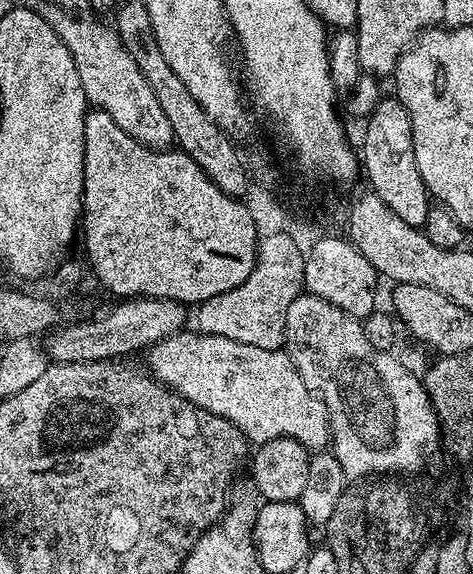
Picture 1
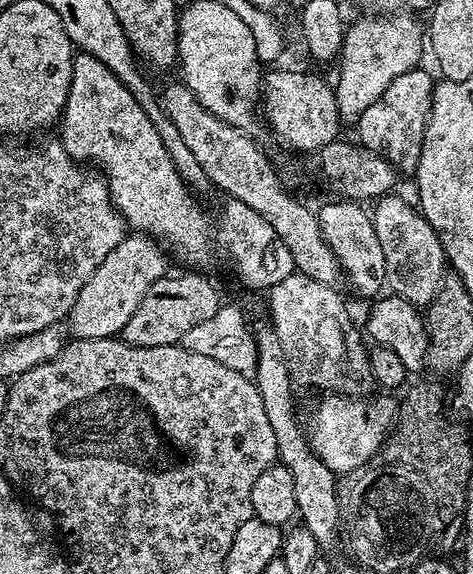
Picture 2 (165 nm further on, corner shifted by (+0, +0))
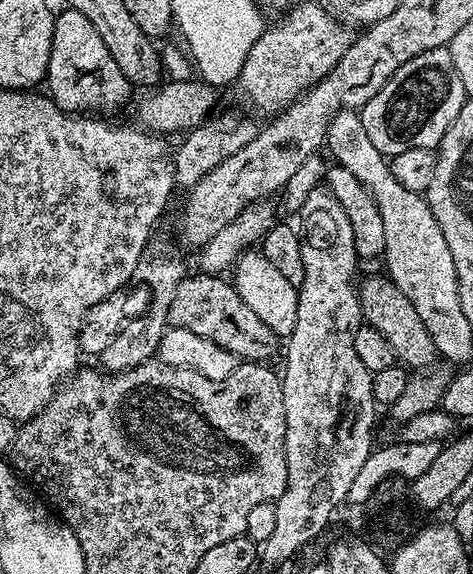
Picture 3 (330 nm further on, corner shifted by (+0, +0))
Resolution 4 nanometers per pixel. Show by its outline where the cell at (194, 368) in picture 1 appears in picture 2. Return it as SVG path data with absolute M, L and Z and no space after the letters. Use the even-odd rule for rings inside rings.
M332 394L327 397L329 400L324 400L321 402L320 409L317 410L316 417L314 417L312 420L312 432L310 428L310 443L312 445L312 449L314 450L314 454L316 455L316 457L319 460L321 460L322 463L324 463L324 465L326 465L327 468L330 469L332 472L335 472L337 474L343 474L349 472L350 470L354 470L358 466L362 466L366 462L370 462L370 458L374 458L374 454L376 453L376 451L378 451L378 449L382 447L384 441L388 439L390 433L393 431L394 425L398 419L397 401L395 399L392 401L391 398L388 397L391 395L388 394L380 394L380 395L384 396L378 397L377 400L372 400L373 398L363 400L360 398L349 398L347 396L342 396L339 394Z

